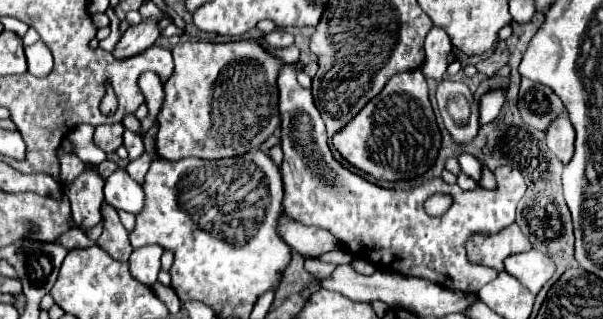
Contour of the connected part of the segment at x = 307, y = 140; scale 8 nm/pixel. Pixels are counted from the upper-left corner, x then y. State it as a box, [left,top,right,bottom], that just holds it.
[278,64,526,294]

